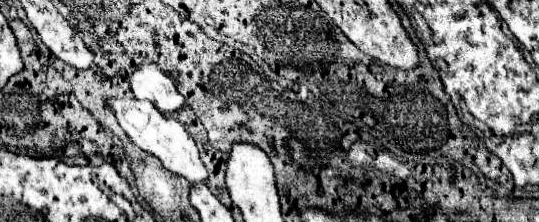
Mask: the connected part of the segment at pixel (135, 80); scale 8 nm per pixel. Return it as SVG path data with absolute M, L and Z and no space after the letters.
M143 63L137 67L137 71L129 79L131 91L137 99L151 101L161 113L177 113L185 99L177 91L173 79L165 75L157 63Z

